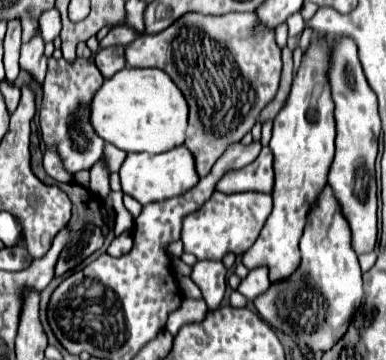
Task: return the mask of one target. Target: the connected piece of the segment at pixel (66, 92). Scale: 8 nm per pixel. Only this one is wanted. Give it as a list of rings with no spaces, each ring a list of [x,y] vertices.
[[[49,59],[47,77],[43,83],[43,103],[41,103],[41,135],[47,145],[55,145],[69,173],[93,167],[103,155],[103,139],[95,135],[89,123],[89,105],[95,89],[103,83],[103,75],[95,69],[93,61],[79,59],[75,65],[67,65],[63,59]]]

